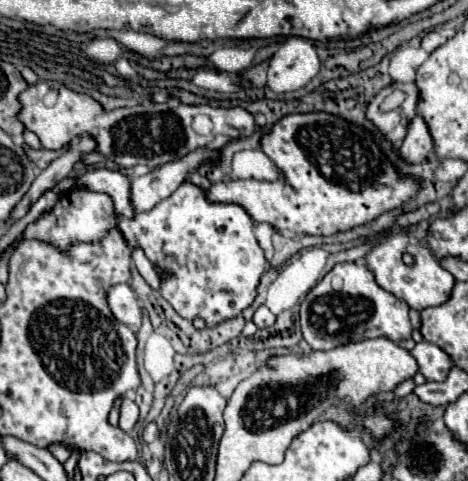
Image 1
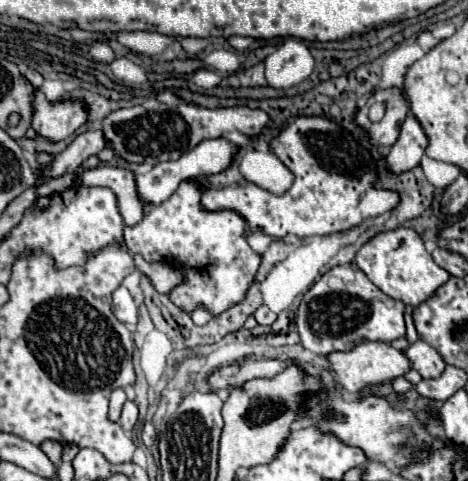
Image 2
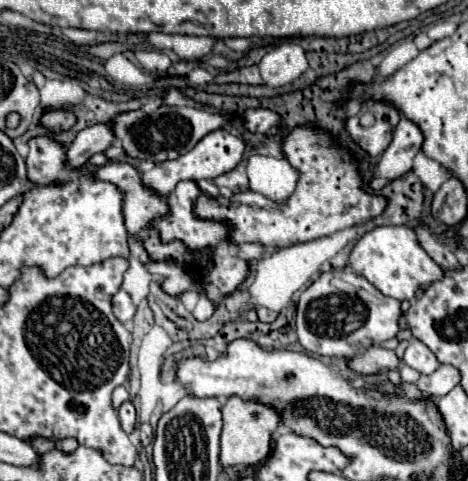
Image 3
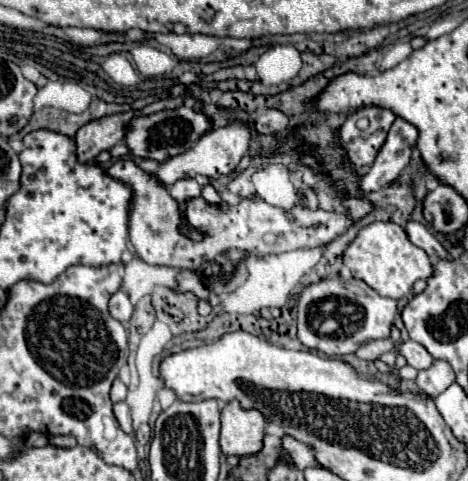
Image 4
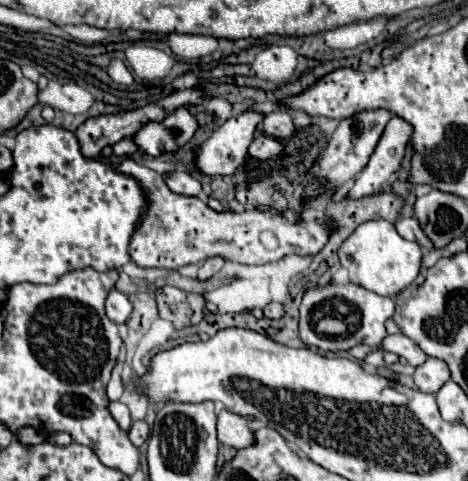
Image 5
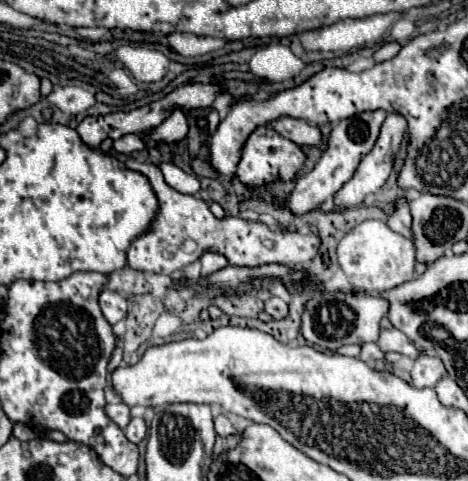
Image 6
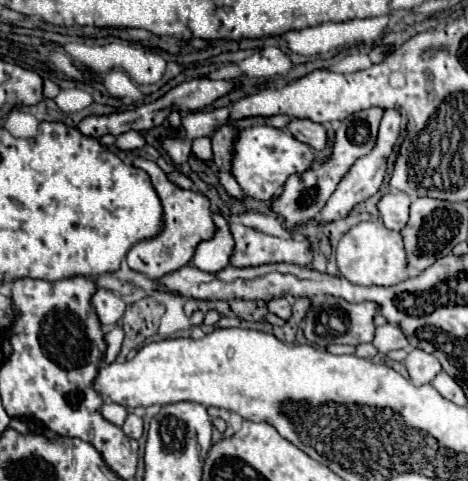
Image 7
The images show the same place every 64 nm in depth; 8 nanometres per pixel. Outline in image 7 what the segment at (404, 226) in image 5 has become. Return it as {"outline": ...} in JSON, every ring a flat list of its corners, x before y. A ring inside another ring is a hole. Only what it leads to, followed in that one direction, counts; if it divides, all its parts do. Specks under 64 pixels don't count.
{"outline":[[388,192,378,200,378,216,386,228,400,232,408,222,408,206,410,198,404,192]]}

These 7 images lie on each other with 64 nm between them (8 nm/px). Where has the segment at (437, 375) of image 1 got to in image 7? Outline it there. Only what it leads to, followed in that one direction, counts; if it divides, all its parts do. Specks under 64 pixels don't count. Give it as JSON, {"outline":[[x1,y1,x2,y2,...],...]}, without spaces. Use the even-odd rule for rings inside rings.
{"outline":[[384,324,384,326,378,326,376,332,374,332,374,340,372,344,376,346,378,352,392,352,392,350,398,350,398,348,410,348,406,336,400,332,400,328,392,326,392,324]]}

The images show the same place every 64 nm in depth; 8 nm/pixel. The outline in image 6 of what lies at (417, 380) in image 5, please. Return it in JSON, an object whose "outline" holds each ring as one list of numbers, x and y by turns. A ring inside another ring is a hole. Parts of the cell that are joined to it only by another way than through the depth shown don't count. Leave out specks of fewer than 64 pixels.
{"outline":[[422,352,414,360,414,366,410,370,412,384,416,388,434,388,436,380,440,380,440,376,444,376,444,374,446,374,446,368,444,368,442,360,428,356,428,354,422,354]]}

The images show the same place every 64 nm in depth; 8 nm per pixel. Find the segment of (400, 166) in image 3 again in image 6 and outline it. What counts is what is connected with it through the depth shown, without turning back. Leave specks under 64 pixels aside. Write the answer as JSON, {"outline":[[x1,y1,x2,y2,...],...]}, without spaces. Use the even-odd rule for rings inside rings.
{"outline":[[396,112,388,114,386,120,384,120,384,124,382,124,382,128,380,128,380,136,378,136,378,140,376,140,376,146,372,148,370,154,366,154,366,156,362,158,362,162,358,164,354,176,336,192,336,196,334,196,334,208,332,208,334,212,344,212,344,210,348,210,348,208,358,206,366,196,374,194,376,188,382,188,382,186,384,186,384,182,386,182,388,176,390,176,392,160,394,160,394,154,396,154,398,148,400,148,400,142,402,142,404,132,406,132,406,120,404,120,400,114,396,114]]}

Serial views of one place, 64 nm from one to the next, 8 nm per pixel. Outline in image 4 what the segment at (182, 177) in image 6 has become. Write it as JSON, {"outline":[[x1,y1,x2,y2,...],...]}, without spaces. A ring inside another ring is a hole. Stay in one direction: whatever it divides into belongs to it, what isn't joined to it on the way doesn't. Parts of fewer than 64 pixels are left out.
{"outline":[[180,178,180,180,176,180,174,184,168,186,168,192,172,194,172,198,180,200,180,206,184,208,184,200,200,196,202,186,194,178]]}

